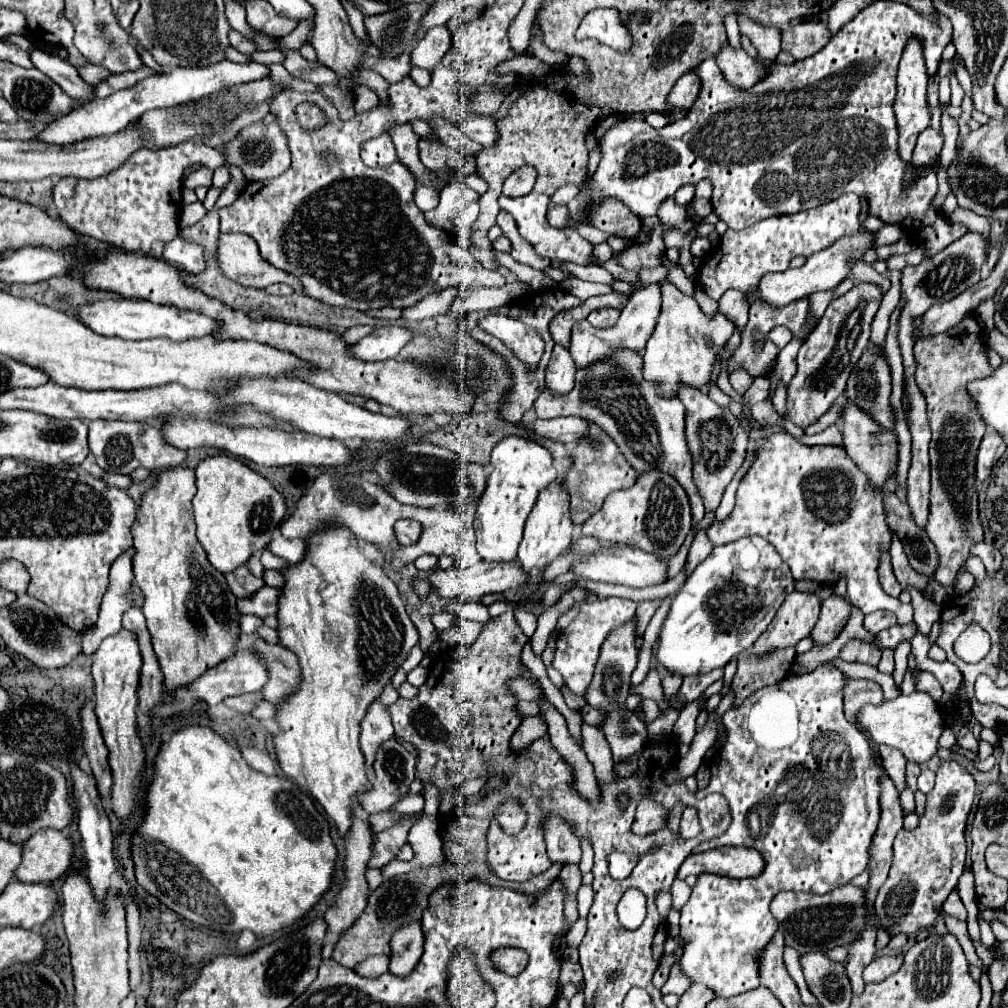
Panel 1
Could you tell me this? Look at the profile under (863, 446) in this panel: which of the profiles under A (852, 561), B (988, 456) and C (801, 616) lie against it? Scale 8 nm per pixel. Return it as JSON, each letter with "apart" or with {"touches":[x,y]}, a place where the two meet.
{"A":{"touches":[858,467]},"B":"apart","C":"apart"}

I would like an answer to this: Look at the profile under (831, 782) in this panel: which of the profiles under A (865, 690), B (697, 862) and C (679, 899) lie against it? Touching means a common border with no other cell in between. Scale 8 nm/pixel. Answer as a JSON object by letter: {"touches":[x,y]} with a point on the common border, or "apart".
{"A":{"touches":[843,704]},"B":{"touches":[731,876]},"C":{"touches":[687,900]}}

